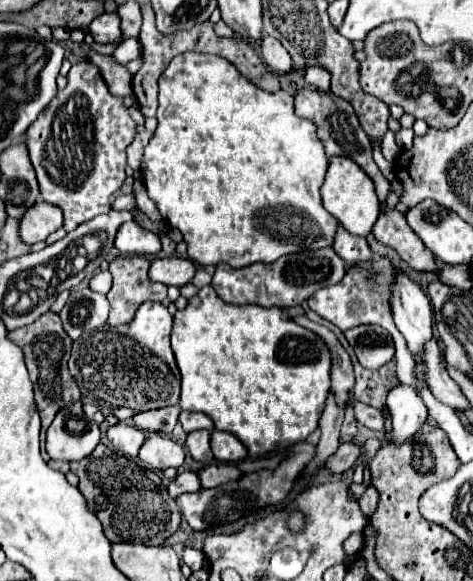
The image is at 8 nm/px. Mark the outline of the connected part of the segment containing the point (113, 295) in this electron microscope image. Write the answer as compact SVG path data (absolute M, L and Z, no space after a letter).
M141 255L117 256L115 260L109 262L109 272L113 274L113 286L111 286L109 294L107 294L107 300L111 304L107 324L119 326L119 324L131 322L137 308L139 308L139 304L145 302L145 300L153 300L153 298L157 298L157 302L167 300L167 286L149 280L147 270L149 270L151 262L144 257Z

